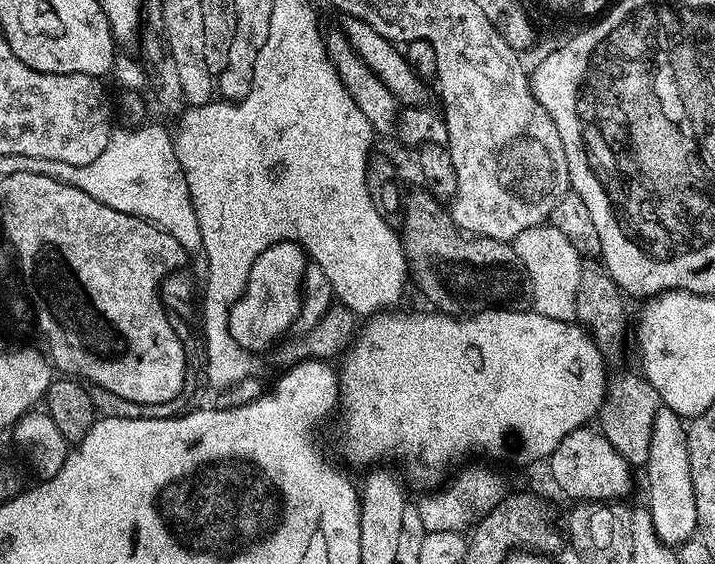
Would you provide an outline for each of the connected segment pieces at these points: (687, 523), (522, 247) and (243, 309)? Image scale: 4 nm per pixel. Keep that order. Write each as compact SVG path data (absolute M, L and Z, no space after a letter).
M661 407L654 415L650 438L648 463L648 501L646 507L652 516L657 538L665 546L684 544L697 535L694 482L690 474L690 454L685 421L674 410Z
M545 222L530 230L522 230L522 234L515 236L510 243L528 275L531 307L546 318L575 321L579 298L577 276L581 276L577 263L582 257L570 240L561 230Z
M283 240L262 250L262 254L254 258L246 290L228 310L228 329L232 331L234 342L238 342L240 348L254 354L259 354L263 348L271 349L281 339L279 336L291 324L297 323L304 272L308 269L309 263L304 249L289 240Z

